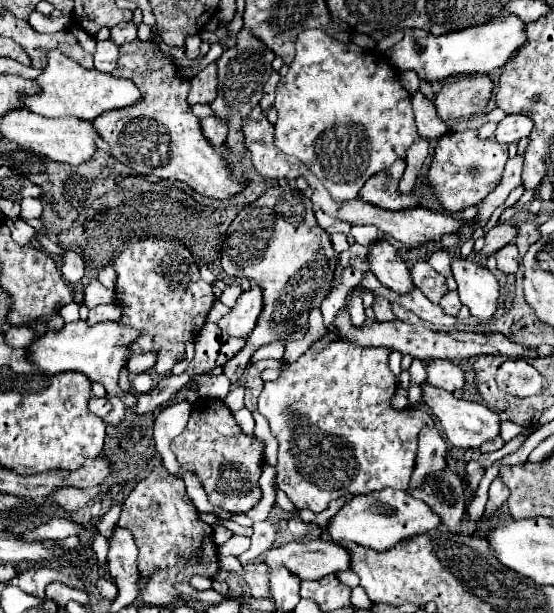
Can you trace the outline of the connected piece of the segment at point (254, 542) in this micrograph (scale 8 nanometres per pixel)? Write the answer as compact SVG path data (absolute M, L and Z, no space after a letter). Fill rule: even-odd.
M270 519L265 521L255 522L253 525L253 534L251 536L251 545L246 552L238 557L242 565L245 565L251 561L255 555L261 553L261 548L271 548L276 540L276 532L279 531L279 527Z

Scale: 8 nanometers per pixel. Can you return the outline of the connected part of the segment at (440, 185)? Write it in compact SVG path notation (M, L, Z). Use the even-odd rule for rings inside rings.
M476 131L446 133L434 147L432 163L426 173L426 187L438 201L440 209L446 213L456 213L466 207L478 205L502 177L504 163L508 159L508 145L490 139L478 139Z

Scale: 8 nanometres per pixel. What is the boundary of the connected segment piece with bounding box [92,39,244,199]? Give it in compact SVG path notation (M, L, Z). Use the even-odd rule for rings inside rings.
M140 39L122 45L120 59L112 75L130 77L142 95L134 105L112 109L92 121L116 161L128 165L136 173L184 181L198 193L212 199L228 199L244 187L242 179L230 177L226 161L202 137L198 117L190 113L186 103L190 83L182 79L176 65L158 49L158 45Z

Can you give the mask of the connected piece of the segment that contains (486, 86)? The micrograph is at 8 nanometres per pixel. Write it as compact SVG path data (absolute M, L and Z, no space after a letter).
M462 77L458 81L446 81L444 87L434 97L434 107L438 111L438 117L442 121L454 121L462 117L472 117L478 113L484 113L488 103L492 99L492 81L490 77Z

